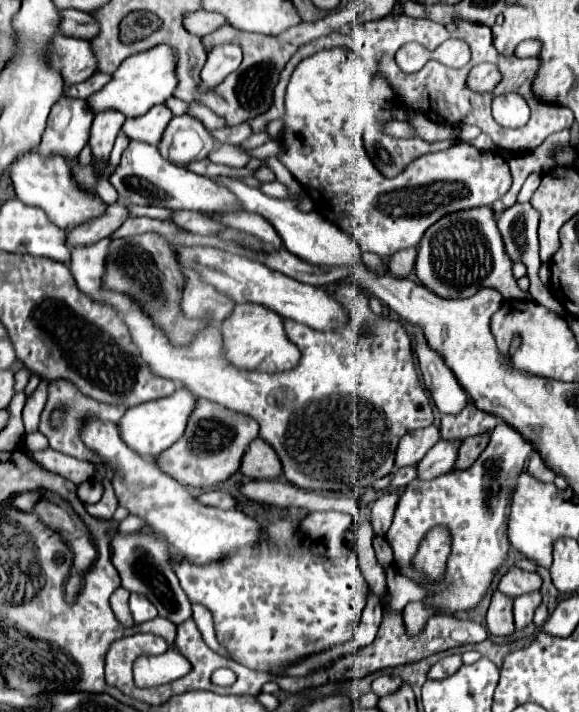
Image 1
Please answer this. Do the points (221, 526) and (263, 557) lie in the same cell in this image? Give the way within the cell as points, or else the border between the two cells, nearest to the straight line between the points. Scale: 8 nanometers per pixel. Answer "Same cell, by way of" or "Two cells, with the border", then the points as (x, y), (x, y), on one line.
Two cells, with the border (174, 555), (178, 559), (186, 559), (187, 562), (203, 565), (206, 563), (224, 562), (226, 559), (230, 559), (236, 551), (259, 545)

